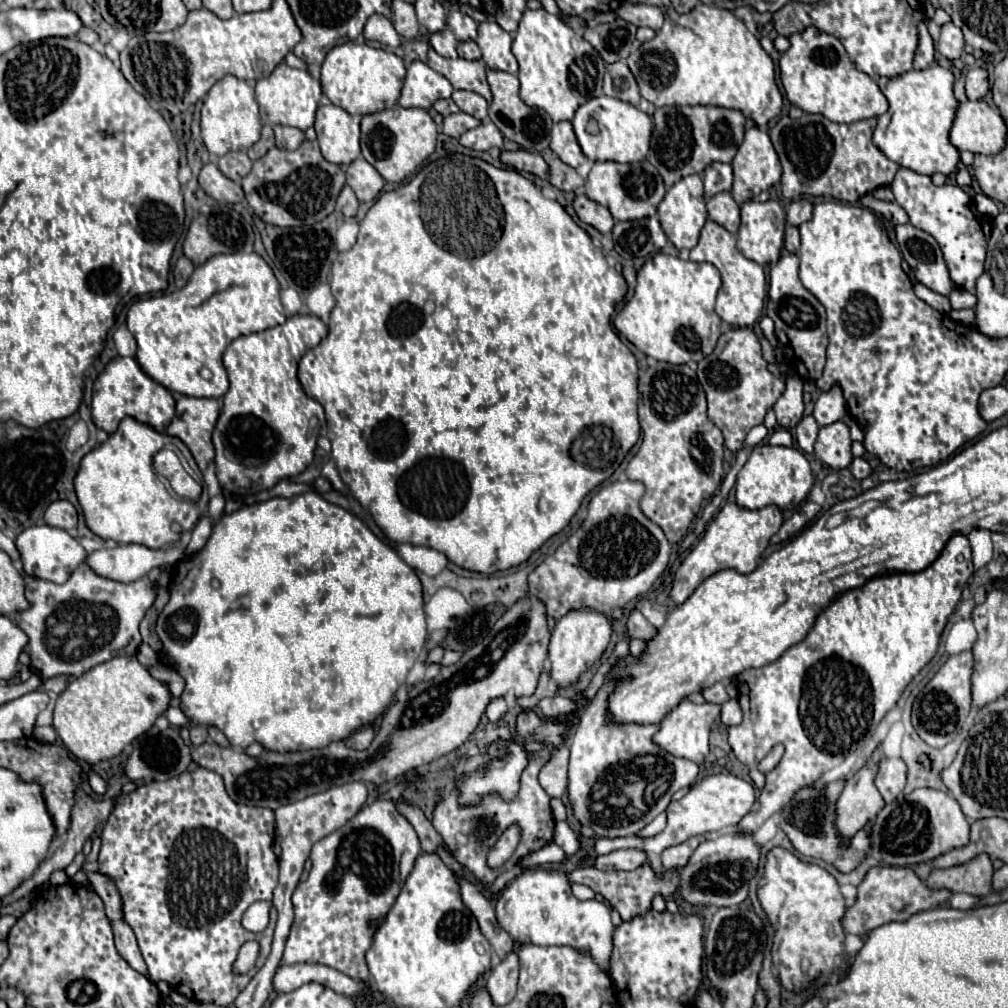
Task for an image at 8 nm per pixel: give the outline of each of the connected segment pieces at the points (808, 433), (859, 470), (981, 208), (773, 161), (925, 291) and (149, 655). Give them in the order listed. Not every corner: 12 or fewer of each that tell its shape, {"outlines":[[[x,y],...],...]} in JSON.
{"outlines":[[[810,416],[796,426],[796,442],[806,454],[814,452],[820,426]],[[854,458],[850,472],[864,480],[872,468],[864,458]],[[982,192],[974,196],[976,210],[998,216],[996,204]],[[756,126],[732,160],[738,204],[780,180],[780,160]],[[914,284],[914,292],[934,310],[952,310],[946,296],[936,294],[924,284]],[[142,644],[136,658],[142,666],[158,664],[156,654],[148,644]]]}

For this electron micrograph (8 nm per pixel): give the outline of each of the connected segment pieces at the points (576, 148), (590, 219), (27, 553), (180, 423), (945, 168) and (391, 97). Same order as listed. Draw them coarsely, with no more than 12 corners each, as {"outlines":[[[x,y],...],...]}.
{"outlines":[[[570,122],[554,124],[550,148],[578,168],[586,160]],[[576,194],[572,206],[582,222],[608,234],[614,218],[610,210]],[[26,528],[16,546],[26,574],[66,582],[86,560],[62,528]],[[182,396],[166,426],[200,470],[214,458],[214,398]],[[954,74],[880,78],[872,142],[918,174],[952,174]],[[346,42],[322,92],[348,114],[392,108],[406,78],[390,50]]]}

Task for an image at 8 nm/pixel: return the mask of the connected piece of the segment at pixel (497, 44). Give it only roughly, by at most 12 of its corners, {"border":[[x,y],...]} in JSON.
{"border":[[480,22],[476,44],[492,70],[518,72],[512,36]]}

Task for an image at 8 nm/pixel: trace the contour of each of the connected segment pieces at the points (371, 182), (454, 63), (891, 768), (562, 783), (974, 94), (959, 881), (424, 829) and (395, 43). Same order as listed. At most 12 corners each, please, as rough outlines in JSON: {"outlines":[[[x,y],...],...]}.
{"outlines":[[[364,158],[346,170],[346,184],[360,202],[384,188],[384,178]],[[428,50],[428,66],[454,88],[492,100],[486,68],[476,60]],[[902,758],[880,762],[876,788],[892,802],[906,786]],[[568,746],[540,770],[540,786],[552,798],[566,792]],[[970,68],[966,96],[980,100],[988,92],[988,72]],[[988,854],[932,870],[932,890],[986,896],[992,888]],[[396,804],[416,830],[422,850],[436,854],[444,846],[432,822],[410,804]],[[374,14],[364,38],[388,48],[400,46],[400,36],[386,16]]]}

